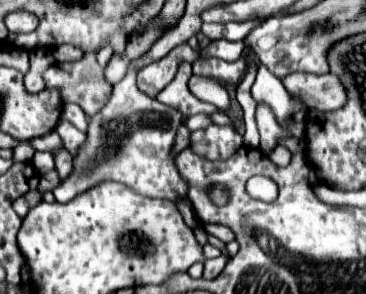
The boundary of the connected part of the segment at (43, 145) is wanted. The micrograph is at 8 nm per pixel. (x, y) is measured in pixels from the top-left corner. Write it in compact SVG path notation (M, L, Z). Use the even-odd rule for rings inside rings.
M51 131L49 135L43 135L43 137L39 137L39 139L31 139L29 143L31 143L37 151L55 151L55 149L61 147L61 137L59 137L55 131Z

